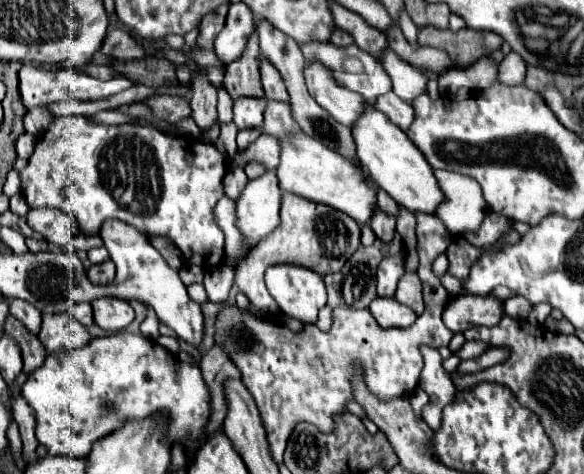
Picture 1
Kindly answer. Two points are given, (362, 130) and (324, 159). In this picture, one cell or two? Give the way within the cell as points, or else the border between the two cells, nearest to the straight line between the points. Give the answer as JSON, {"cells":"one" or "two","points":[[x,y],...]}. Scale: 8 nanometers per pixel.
{"cells":"two","points":[[361,166],[367,171],[369,180],[371,180],[371,182],[373,182],[373,184],[375,184],[376,187]]}

